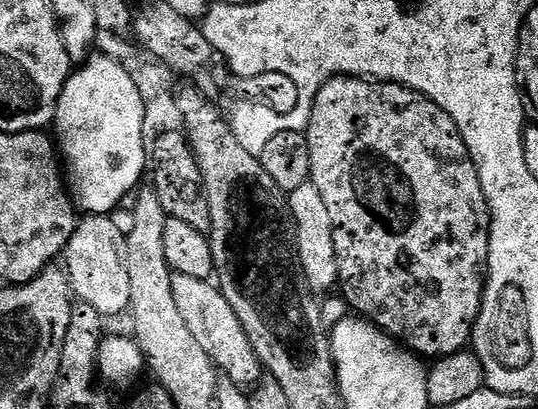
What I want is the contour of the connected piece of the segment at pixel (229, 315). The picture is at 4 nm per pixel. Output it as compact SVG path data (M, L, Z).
M172 273L172 296L176 300L176 308L180 311L184 324L188 324L193 338L198 341L200 348L204 348L204 352L208 352L215 367L221 373L222 371L225 373L223 374L225 379L242 389L256 386L264 372L261 362L236 312L232 312L232 304L224 300L222 291L217 285L210 280L196 280L194 276Z

